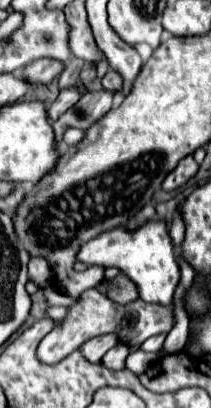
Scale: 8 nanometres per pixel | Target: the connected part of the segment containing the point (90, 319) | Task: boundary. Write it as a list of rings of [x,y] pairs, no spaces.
[[[87,290],[87,292],[81,294],[81,300],[75,306],[69,308],[69,314],[63,318],[63,322],[41,340],[37,356],[45,364],[55,364],[55,362],[63,360],[63,356],[77,350],[89,338],[109,334],[109,332],[119,334],[121,342],[125,342],[129,346],[139,346],[151,336],[169,334],[173,324],[175,324],[173,306],[147,304],[143,300],[135,300],[135,302],[129,302],[129,304],[117,304],[97,290]]]

